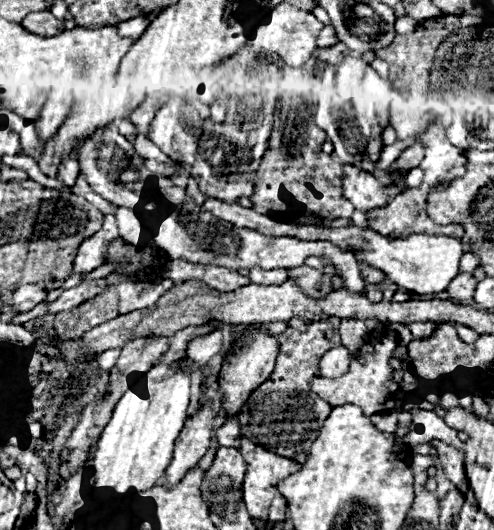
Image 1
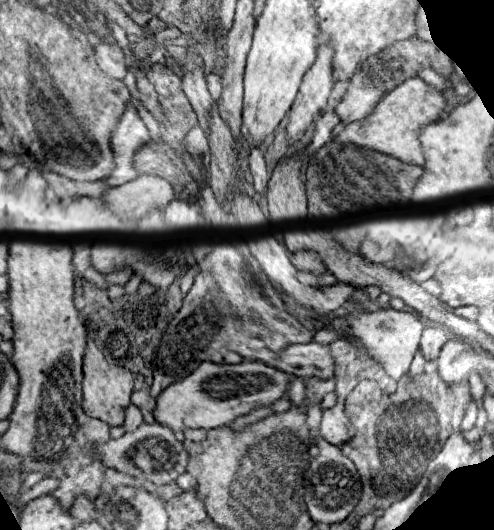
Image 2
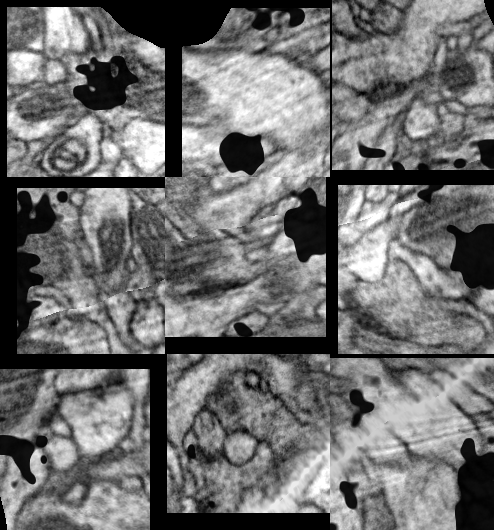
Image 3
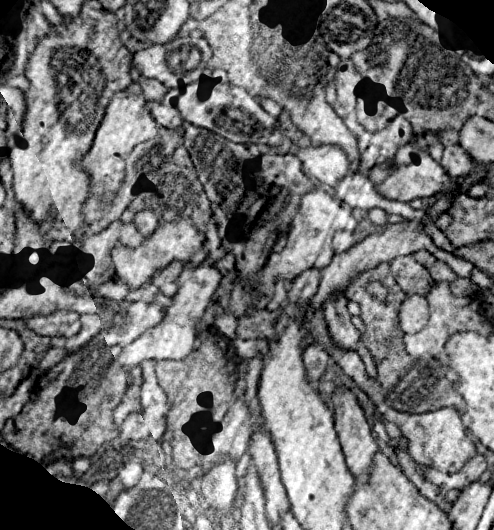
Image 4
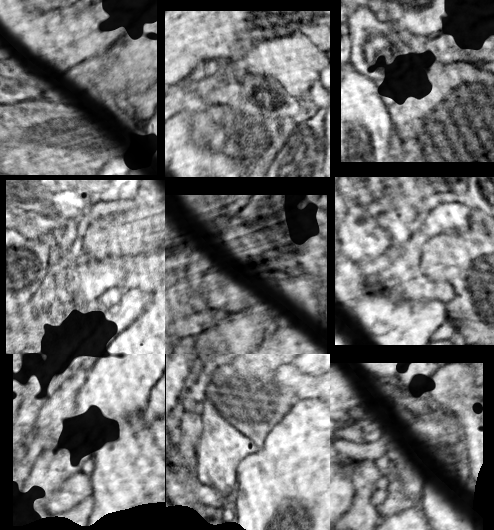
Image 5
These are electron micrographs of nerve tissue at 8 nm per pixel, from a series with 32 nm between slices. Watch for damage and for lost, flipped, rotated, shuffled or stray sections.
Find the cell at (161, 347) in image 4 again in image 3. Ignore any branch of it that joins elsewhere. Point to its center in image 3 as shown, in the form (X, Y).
(366, 261)

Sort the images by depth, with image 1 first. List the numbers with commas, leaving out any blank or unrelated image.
1, 2, 5, 3, 4

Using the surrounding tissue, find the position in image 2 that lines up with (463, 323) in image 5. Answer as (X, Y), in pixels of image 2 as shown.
(418, 382)

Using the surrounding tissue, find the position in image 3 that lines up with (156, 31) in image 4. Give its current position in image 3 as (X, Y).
(57, 122)

